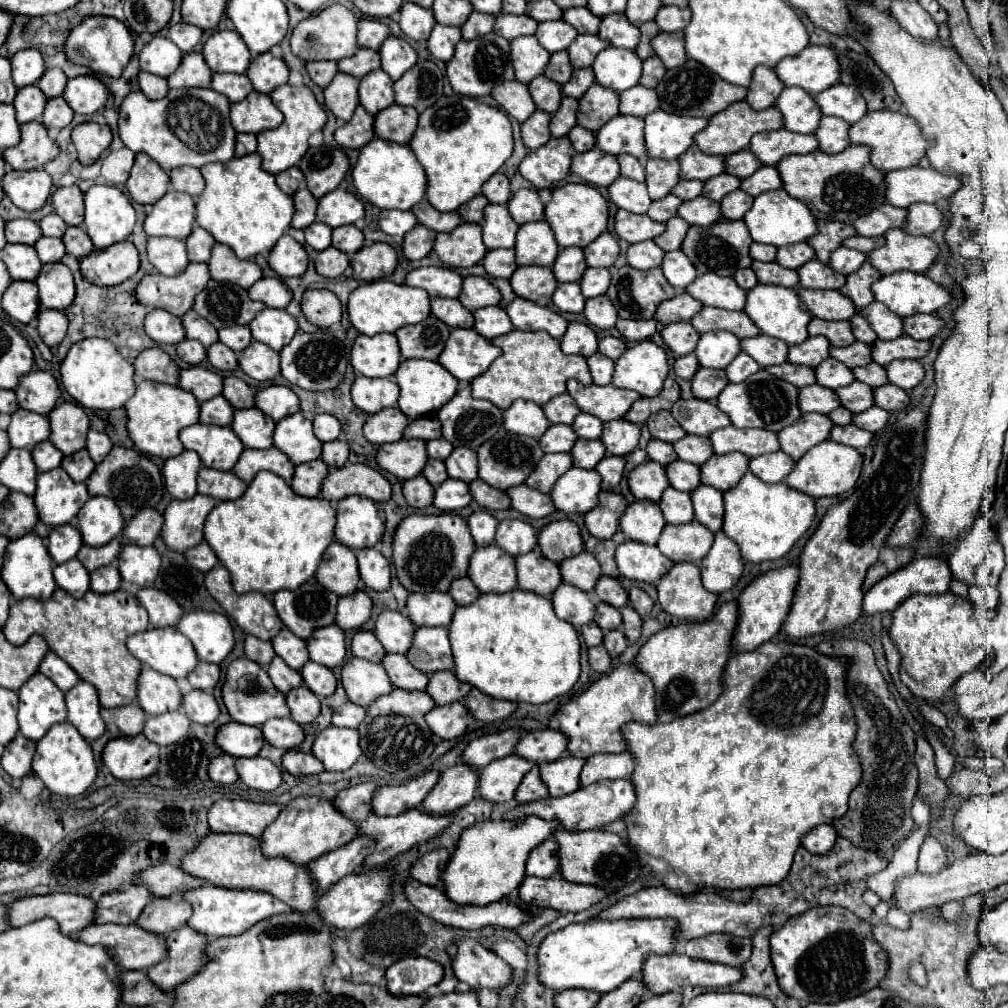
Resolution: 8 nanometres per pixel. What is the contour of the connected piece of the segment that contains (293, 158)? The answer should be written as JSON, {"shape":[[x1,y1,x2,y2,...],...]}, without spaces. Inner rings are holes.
{"shape":[[283,84,279,86,273,94,271,94,273,104,283,112,285,120,279,128,275,130,265,130,261,134,257,134,259,140,259,148,257,152,263,156,263,168,269,174,279,174,291,166,295,166,303,154,309,150,309,136,317,130,321,130,327,122,327,114,323,110,323,106,317,102,315,94,307,88,307,86,289,86]]}

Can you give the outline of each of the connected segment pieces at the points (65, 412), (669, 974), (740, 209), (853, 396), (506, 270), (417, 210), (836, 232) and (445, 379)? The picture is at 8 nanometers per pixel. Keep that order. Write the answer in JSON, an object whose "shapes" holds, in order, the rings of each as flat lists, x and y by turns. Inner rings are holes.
{"shapes":[[[61,402,49,414,51,420,51,436,49,440,65,454,75,454,77,450,85,448,87,432,89,432,89,418,81,406]],[[649,954,645,958,645,966,641,970,641,980,645,984,645,990,651,994,665,994,673,990,681,990,685,986,701,986,701,988,725,988,741,980,739,968,729,968,723,964,703,962,703,960,691,960,687,954]],[[735,190,721,200,721,214,727,220,741,220,751,206,753,206,753,196,745,194,743,190]],[[855,380,853,384,849,384,845,388,839,388,837,390,837,396,841,398,841,406,845,406,847,410,851,410,853,414,865,412,867,408,871,408,875,404,873,388,871,386,865,386,859,380]],[[489,250,483,258,483,266,493,278,511,278,517,270,515,250]],[[421,200,411,210,413,210,413,214,417,216,417,220,423,226,427,226,427,228,431,228,431,230,435,230,437,233,451,232,453,228,457,228,463,222,461,216,459,216,459,212,439,212,439,210,431,208,427,204,427,200]],[[819,220,819,232,815,236,811,236,807,240,807,244,815,248,817,260,827,264,831,252,837,250,845,238,855,236,855,234,857,234,857,230,853,228,853,224,835,222,835,220]],[[403,360,395,372,395,380,401,388,399,396,399,410,409,418,415,420,419,416,437,412,443,404,447,404,457,392,457,378,453,378,439,362,433,360]]]}

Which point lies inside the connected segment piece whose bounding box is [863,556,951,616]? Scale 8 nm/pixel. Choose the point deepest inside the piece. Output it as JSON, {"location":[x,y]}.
{"location":[925,575]}

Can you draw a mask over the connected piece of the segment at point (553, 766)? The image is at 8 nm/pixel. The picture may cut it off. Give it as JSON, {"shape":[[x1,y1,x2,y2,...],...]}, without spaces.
{"shape":[[563,756,555,762,547,762,539,766,539,776,549,790,549,796,567,796,577,788,581,788,579,774,583,764,585,764,583,758]]}

